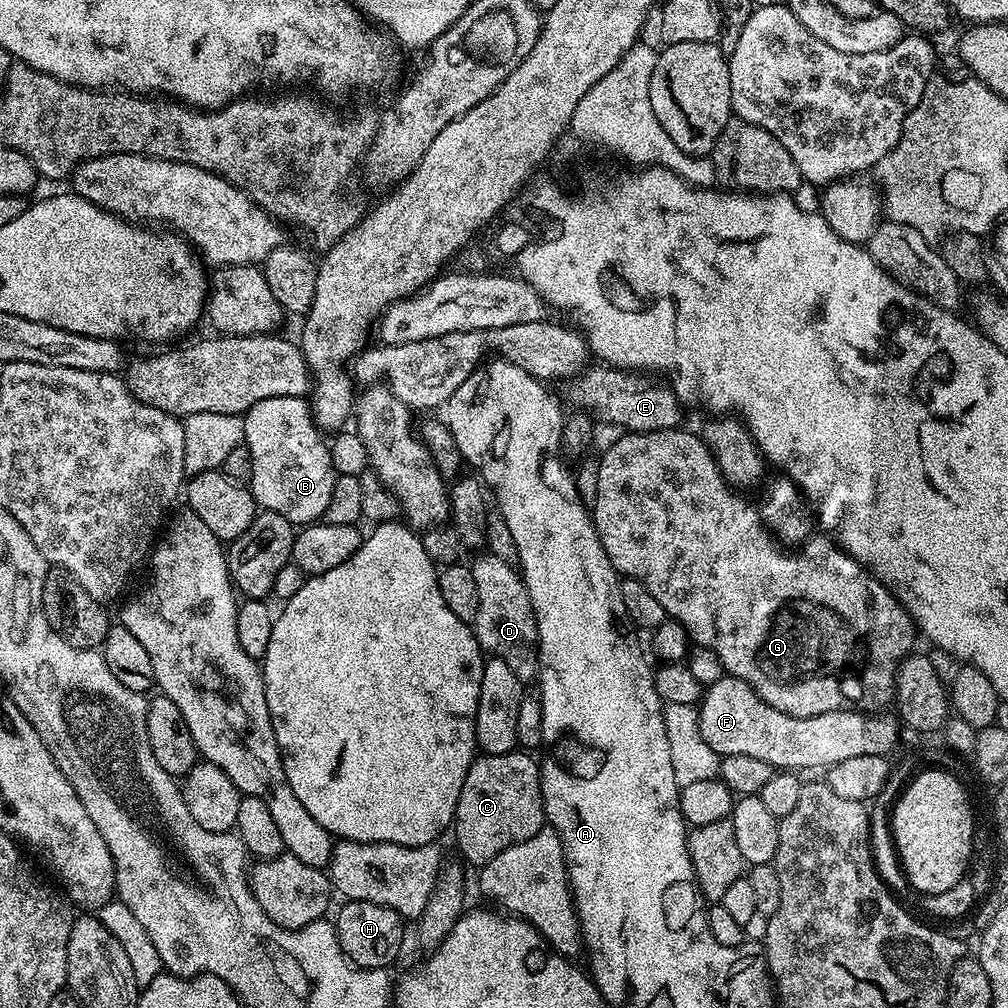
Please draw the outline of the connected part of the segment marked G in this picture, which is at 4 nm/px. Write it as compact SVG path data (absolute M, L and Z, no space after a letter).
M683 427L667 428L657 432L625 432L624 436L602 452L598 464L597 500L590 511L592 523L600 536L602 546L621 577L637 580L654 594L662 606L665 617L674 619L688 632L693 645L709 648L718 654L725 673L746 682L774 710L791 716L817 716L839 708L851 708L857 712L879 713L893 703L896 690L896 669L901 660L913 651L912 643L918 640L918 629L912 622L912 615L898 602L898 598L887 586L873 576L864 565L858 563L849 552L845 552L831 536L813 534L799 545L798 550L789 550L769 532L760 520L760 510L747 500L731 484L724 481L716 460L710 454L703 439Z

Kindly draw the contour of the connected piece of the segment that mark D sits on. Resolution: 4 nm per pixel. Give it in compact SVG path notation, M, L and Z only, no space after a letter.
M491 554L480 555L484 556L470 564L478 589L478 618L474 625L476 641L489 657L506 662L520 680L535 681L538 676L536 615L530 606L524 577L509 561Z

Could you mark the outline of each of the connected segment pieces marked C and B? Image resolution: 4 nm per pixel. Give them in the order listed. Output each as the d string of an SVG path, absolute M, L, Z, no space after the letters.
M513 750L506 754L493 756L477 755L470 770L466 774L466 782L462 782L462 794L458 794L458 806L454 817L454 832L456 828L456 848L465 856L463 859L469 865L483 866L504 848L522 842L526 838L534 838L538 830L545 827L544 799L540 785L540 764L537 757L524 750Z
M304 396L266 398L243 413L244 445L250 450L250 491L263 511L282 514L293 526L315 524L323 517L336 472L330 462L325 433L312 417Z

